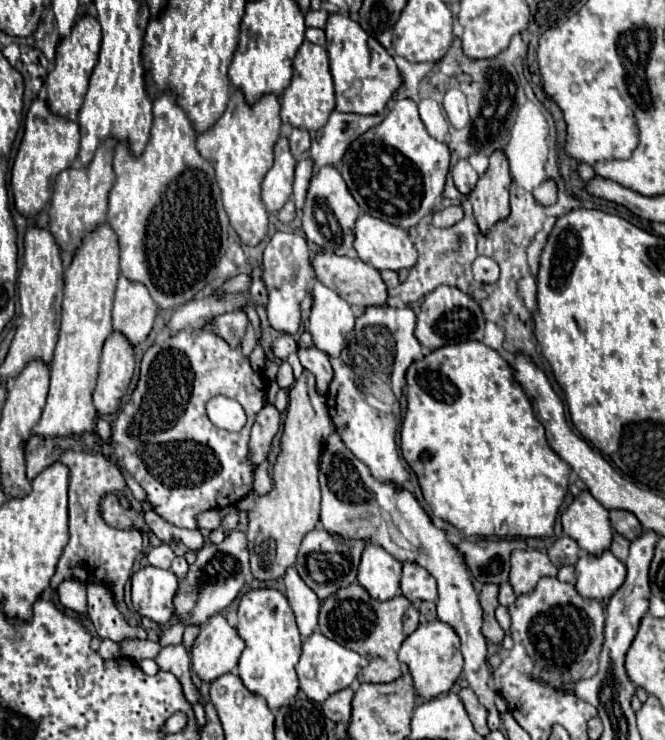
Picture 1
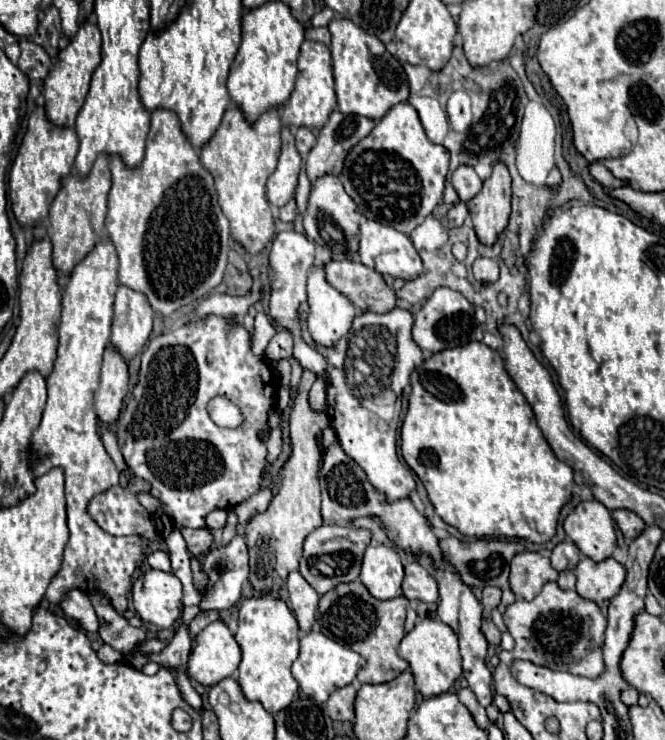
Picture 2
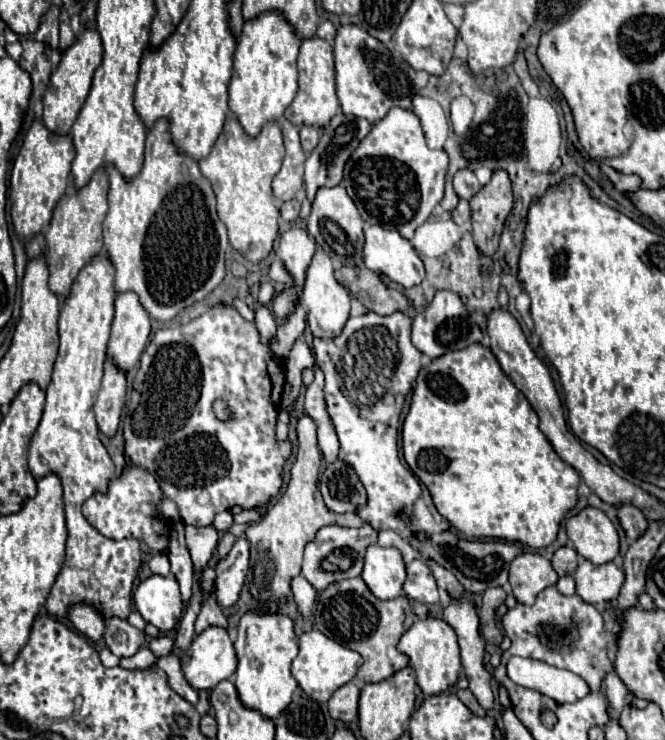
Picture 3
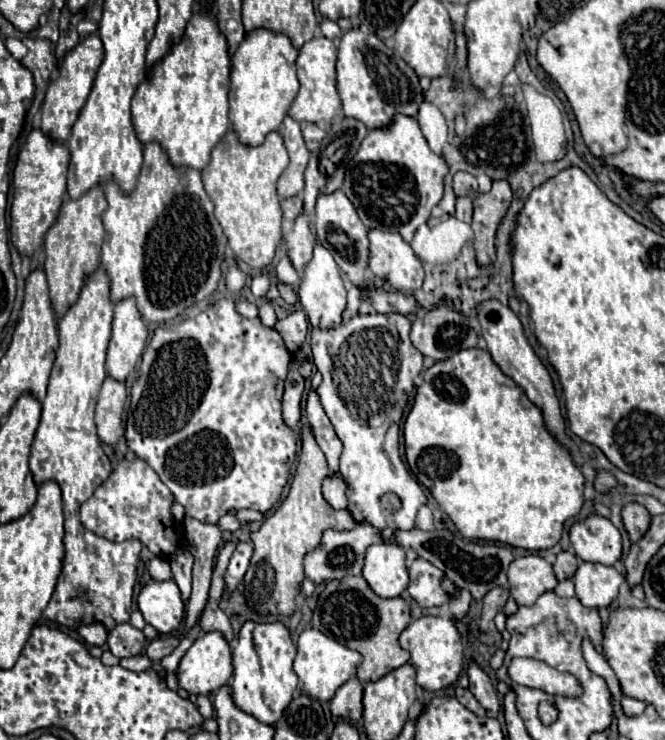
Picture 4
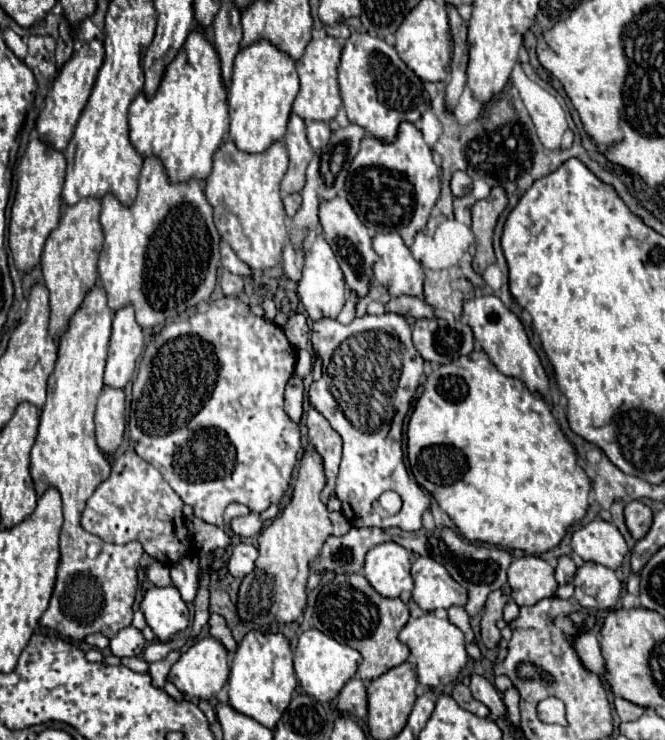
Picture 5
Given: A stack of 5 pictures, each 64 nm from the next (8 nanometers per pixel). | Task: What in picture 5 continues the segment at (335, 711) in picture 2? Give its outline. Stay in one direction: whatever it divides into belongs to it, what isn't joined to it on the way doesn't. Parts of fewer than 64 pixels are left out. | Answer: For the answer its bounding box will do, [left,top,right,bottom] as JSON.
[336,676,368,718]

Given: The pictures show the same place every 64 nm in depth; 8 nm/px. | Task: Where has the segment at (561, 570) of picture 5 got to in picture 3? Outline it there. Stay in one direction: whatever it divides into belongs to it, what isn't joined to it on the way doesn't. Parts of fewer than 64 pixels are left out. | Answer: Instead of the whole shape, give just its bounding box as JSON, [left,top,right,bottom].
[552,544,578,576]

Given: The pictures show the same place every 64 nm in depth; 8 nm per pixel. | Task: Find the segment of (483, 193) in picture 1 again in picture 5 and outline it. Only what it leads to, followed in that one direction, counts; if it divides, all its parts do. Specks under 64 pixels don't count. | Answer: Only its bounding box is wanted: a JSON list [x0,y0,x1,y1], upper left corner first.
[472,186,508,274]

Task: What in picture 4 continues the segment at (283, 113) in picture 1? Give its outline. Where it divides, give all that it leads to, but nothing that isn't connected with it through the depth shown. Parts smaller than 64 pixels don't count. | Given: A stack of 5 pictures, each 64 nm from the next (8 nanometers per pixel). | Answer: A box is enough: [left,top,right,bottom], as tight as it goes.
[288,36,342,124]

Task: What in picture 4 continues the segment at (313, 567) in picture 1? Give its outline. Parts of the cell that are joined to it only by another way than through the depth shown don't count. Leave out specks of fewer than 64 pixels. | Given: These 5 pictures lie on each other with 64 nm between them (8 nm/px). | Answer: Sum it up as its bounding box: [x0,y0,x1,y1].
[304,524,382,584]

